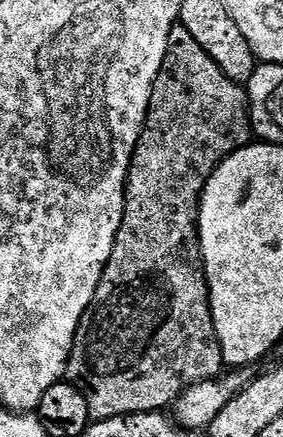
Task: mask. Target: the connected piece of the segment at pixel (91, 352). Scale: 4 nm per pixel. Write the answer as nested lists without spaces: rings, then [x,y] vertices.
[[[182,23],[175,24],[172,34],[168,34],[168,50],[164,54],[164,66],[156,78],[150,95],[150,105],[146,111],[146,126],[140,134],[130,163],[130,173],[126,179],[126,212],[122,215],[122,225],[116,234],[112,254],[104,266],[100,286],[88,310],[80,318],[80,326],[76,330],[76,338],[70,351],[70,360],[66,363],[65,379],[75,384],[84,394],[91,421],[111,420],[117,416],[131,416],[137,412],[169,409],[185,388],[223,375],[222,351],[212,322],[210,297],[206,290],[206,273],[202,271],[202,257],[198,250],[198,202],[202,198],[206,179],[212,175],[214,169],[233,152],[246,147],[251,140],[250,100],[246,97],[245,87],[239,81],[228,78],[222,73],[220,66],[216,66],[214,59],[192,38],[192,34],[188,34],[188,30]]]

